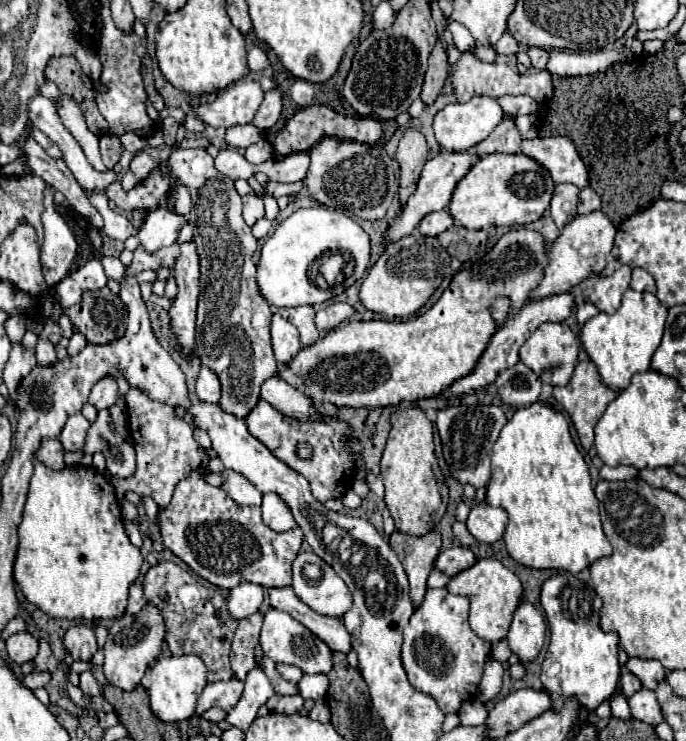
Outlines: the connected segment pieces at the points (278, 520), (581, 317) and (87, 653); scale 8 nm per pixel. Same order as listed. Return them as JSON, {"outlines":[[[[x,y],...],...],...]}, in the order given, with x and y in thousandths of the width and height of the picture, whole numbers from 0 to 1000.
{"outlines":[[[[386,665],[383,679],[380,679],[380,692],[383,692],[383,706],[398,714],[398,717],[421,717],[433,706],[421,690],[421,684],[410,676],[407,668],[401,665]]],[[[851,409],[840,416],[840,430],[845,439],[850,439],[860,429],[869,426],[873,418],[863,409]]],[[[112,841],[98,849],[95,854],[95,873],[106,884],[106,889],[130,892],[133,884],[141,879],[138,849],[130,841]]]]}

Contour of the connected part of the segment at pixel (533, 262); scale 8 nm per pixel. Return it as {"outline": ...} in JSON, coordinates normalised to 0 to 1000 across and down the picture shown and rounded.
{"outline":[[[754,306],[736,314],[707,347],[692,352],[684,363],[663,368],[657,385],[646,393],[640,406],[617,425],[596,433],[509,433],[480,447],[462,463],[442,468],[421,495],[410,498],[404,506],[436,528],[453,533],[459,547],[485,544],[491,549],[564,549],[582,547],[585,541],[611,541],[620,536],[643,533],[657,522],[660,514],[684,506],[692,490],[710,471],[716,452],[727,439],[716,428],[716,409],[733,398],[745,404],[745,425],[754,425],[768,409],[774,393],[792,377],[792,360],[797,360],[797,328],[792,317],[780,309]]]}

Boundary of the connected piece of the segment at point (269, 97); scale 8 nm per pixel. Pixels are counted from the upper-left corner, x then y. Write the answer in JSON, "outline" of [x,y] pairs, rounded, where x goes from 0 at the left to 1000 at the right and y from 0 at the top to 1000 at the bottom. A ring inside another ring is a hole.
{"outline":[[[401,120],[401,123],[386,126],[386,134],[372,155],[372,166],[366,166],[366,169],[372,169],[380,177],[395,174],[404,166],[407,155],[410,155],[410,126]]]}

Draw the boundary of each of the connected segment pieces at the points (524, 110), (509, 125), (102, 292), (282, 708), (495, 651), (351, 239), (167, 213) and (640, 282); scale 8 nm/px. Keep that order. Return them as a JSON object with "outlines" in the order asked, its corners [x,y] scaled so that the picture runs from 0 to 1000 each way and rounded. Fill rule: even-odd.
{"outlines":[[[[736,128],[727,134],[727,139],[739,155],[774,155],[783,147],[780,134],[771,128]]],[[[736,158],[730,169],[724,169],[710,188],[704,188],[692,201],[698,209],[710,206],[757,206],[759,193],[757,174],[745,158]]],[[[156,387],[124,395],[118,409],[95,417],[109,444],[124,452],[127,463],[165,463],[185,444],[185,414]]],[[[398,938],[386,951],[389,951],[389,957],[392,957],[392,960],[427,965],[427,962],[433,962],[433,960],[442,954],[442,941],[439,941],[439,938],[427,938],[427,941]]],[[[730,862],[730,865],[719,868],[716,887],[719,887],[719,889],[724,889],[724,892],[730,892],[730,895],[736,895],[736,892],[745,887],[745,876],[742,876],[742,870],[739,870],[739,865],[736,865],[736,862]]],[[[450,279],[450,282],[436,282],[424,293],[418,293],[398,320],[389,323],[389,328],[380,336],[380,352],[375,358],[375,379],[380,387],[383,401],[404,414],[433,414],[433,412],[459,412],[465,414],[477,404],[485,401],[483,390],[468,390],[462,387],[448,366],[453,355],[480,339],[494,339],[494,341],[509,341],[517,352],[517,363],[512,371],[512,382],[526,377],[541,347],[541,325],[538,317],[529,312],[523,301],[517,301],[512,293],[503,287],[483,282],[483,279]]],[[[232,279],[229,285],[217,287],[217,293],[206,304],[200,320],[217,341],[226,341],[235,333],[252,331],[261,320],[261,312],[267,309],[267,304],[273,304],[273,293],[261,290],[252,282]]],[[[923,363],[920,390],[926,390],[926,393],[949,393],[949,395],[955,395],[955,379],[952,379],[949,368],[940,366],[940,363]]]]}

